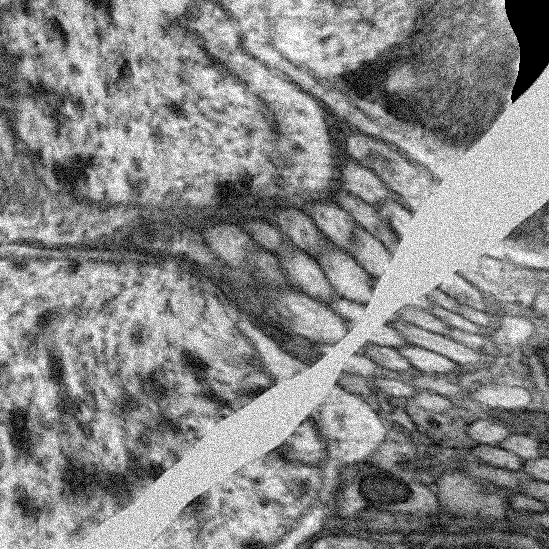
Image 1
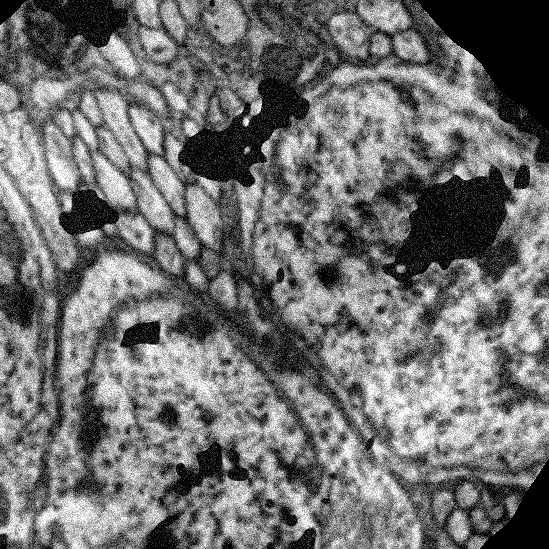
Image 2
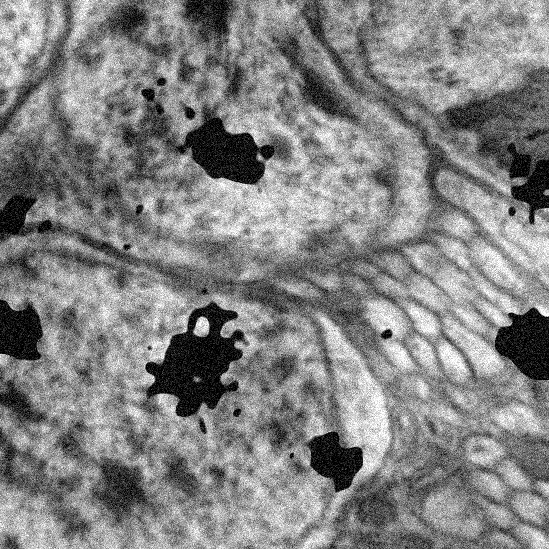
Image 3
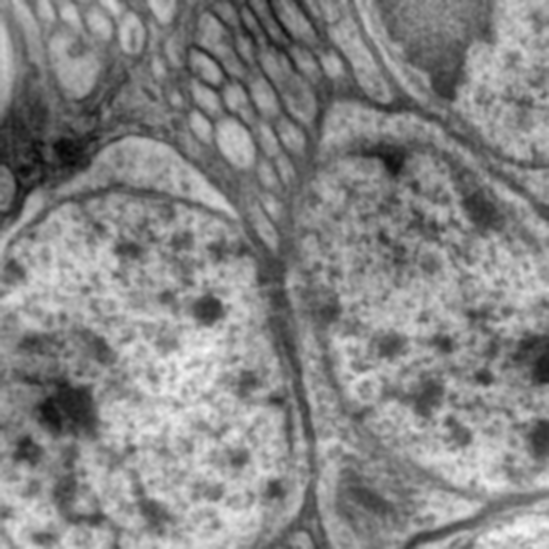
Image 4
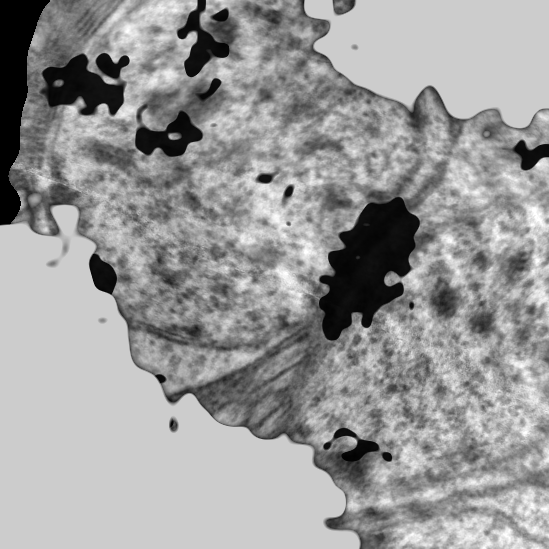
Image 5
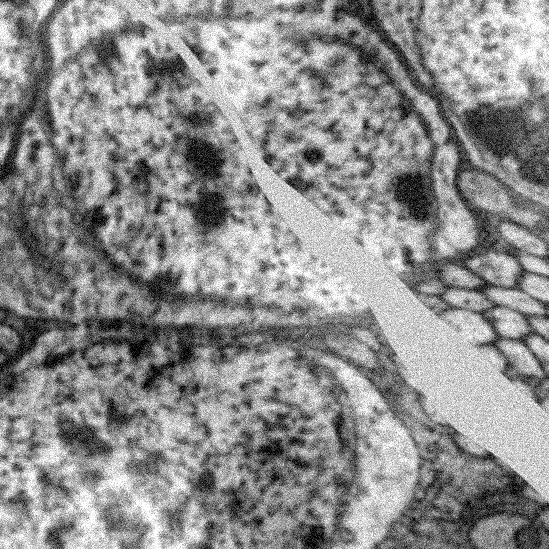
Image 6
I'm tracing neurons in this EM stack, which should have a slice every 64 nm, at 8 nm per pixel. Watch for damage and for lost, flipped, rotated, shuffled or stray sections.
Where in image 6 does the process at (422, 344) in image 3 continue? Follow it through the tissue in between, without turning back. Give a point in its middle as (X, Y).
(520, 355)

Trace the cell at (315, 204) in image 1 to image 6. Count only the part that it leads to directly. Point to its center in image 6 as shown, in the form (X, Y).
(497, 269)

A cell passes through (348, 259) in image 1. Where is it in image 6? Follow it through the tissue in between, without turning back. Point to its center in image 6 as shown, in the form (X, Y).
(518, 299)

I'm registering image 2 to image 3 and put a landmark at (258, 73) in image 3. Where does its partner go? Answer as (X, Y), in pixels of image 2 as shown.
(145, 476)

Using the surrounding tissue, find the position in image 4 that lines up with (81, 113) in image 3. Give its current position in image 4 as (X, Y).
(446, 460)

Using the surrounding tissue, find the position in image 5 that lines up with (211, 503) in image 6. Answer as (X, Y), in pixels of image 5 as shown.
(166, 192)

